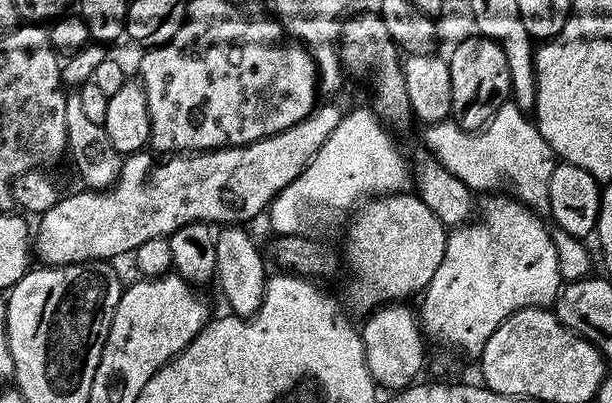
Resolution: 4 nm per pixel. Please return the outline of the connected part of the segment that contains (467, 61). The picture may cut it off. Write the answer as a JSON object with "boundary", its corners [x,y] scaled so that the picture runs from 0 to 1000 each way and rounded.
{"boundary":[[[775,82],[766,94],[740,109],[737,136],[732,136],[739,181],[739,300],[760,325],[786,328],[799,318],[807,283],[828,263],[833,233],[833,184],[830,149],[824,144],[824,122],[802,97],[789,97]]]}

